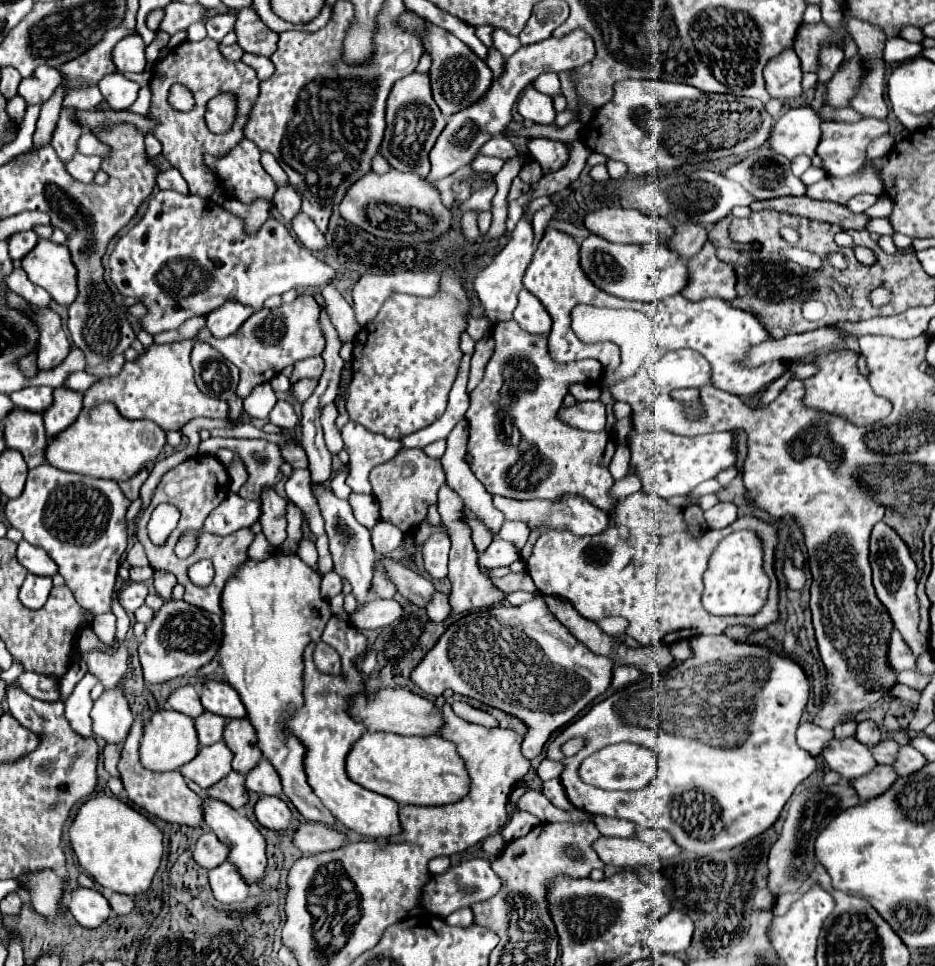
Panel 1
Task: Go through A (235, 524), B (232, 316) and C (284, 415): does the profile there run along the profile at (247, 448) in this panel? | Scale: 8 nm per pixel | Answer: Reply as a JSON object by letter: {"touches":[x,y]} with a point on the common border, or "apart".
{"A":{"touches":[246,497]},"B":"apart","C":"apart"}

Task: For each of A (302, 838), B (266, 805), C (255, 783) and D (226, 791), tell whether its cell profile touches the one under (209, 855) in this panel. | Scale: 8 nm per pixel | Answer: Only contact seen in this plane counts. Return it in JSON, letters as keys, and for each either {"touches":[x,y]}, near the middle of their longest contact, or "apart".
{"A":"apart","B":"apart","C":"apart","D":"apart"}

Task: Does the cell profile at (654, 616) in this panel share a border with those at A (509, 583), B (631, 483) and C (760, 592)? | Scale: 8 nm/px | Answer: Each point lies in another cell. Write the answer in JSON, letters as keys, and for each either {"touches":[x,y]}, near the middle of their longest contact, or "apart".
{"A":{"touches":[531,579]},"B":{"touches":[629,494]},"C":{"touches":[763,570]}}

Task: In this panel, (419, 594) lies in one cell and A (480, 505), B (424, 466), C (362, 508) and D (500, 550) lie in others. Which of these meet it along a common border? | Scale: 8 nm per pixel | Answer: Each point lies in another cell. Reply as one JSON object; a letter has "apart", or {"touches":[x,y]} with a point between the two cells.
{"A":"apart","B":"apart","C":"apart","D":"apart"}

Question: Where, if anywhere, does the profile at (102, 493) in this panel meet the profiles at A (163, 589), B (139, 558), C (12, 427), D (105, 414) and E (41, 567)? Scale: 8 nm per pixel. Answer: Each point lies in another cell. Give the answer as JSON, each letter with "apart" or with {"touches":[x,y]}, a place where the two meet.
{"A":"apart","B":{"touches":[125,551]},"C":{"touches":[36,466]},"D":{"touches":[81,473]},"E":{"touches":[44,550]}}

